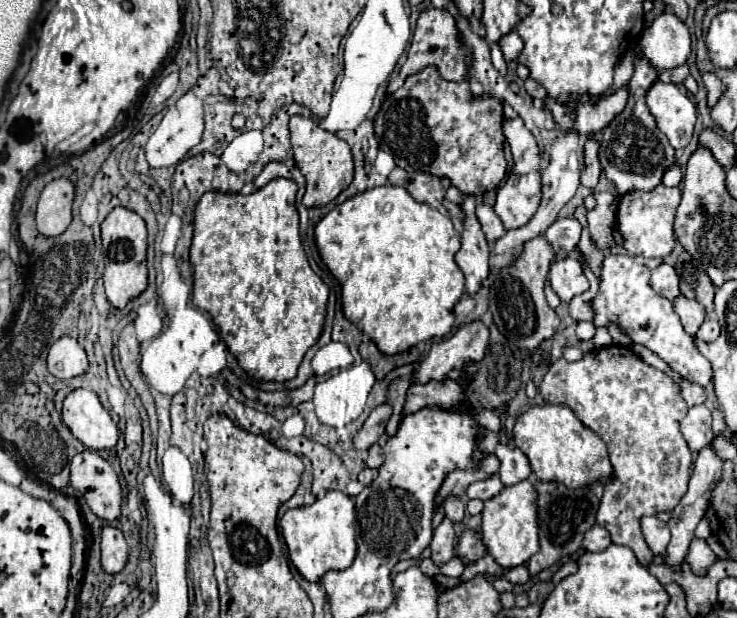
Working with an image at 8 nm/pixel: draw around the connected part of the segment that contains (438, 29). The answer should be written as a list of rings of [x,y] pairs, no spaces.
[[[427,9],[425,13],[419,15],[415,35],[413,35],[413,41],[411,41],[411,47],[407,53],[407,61],[403,63],[399,77],[407,79],[409,75],[419,73],[429,65],[437,67],[439,75],[447,81],[467,79],[467,47],[459,43],[455,19],[449,13],[445,13],[445,9]]]

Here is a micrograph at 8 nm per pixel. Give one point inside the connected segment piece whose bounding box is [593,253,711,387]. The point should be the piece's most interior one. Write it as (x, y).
(625, 296)

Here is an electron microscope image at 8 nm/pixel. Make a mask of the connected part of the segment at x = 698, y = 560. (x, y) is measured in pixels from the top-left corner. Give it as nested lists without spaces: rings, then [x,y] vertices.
[[[693,539],[691,545],[689,545],[685,561],[691,565],[693,573],[705,575],[707,569],[717,561],[717,557],[715,557],[715,553],[711,551],[711,547],[703,539]]]

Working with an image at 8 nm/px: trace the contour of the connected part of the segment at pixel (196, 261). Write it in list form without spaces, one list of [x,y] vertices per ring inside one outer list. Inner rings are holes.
[[[273,179],[245,197],[237,193],[205,193],[194,211],[193,241],[189,247],[193,265],[193,303],[210,315],[239,367],[257,381],[293,379],[303,355],[319,339],[325,319],[329,289],[309,267],[299,235],[295,193],[295,181]]]

